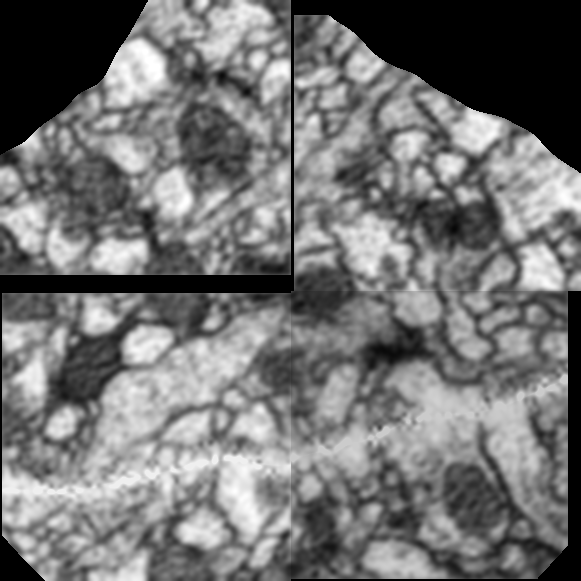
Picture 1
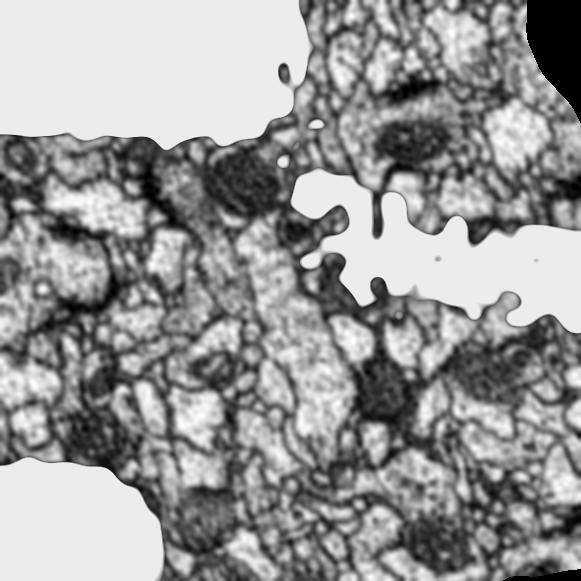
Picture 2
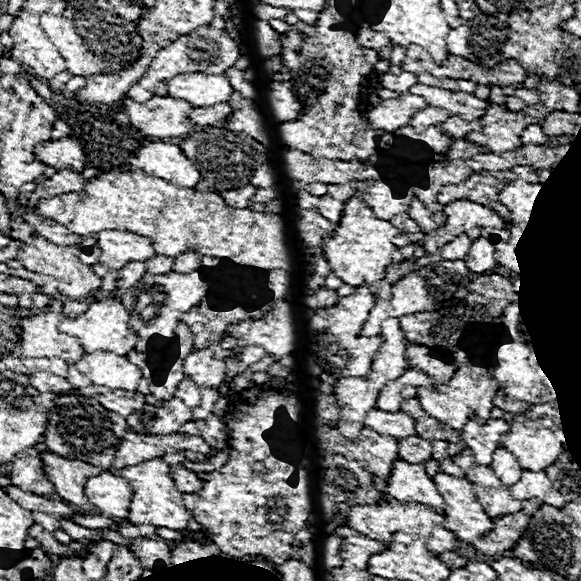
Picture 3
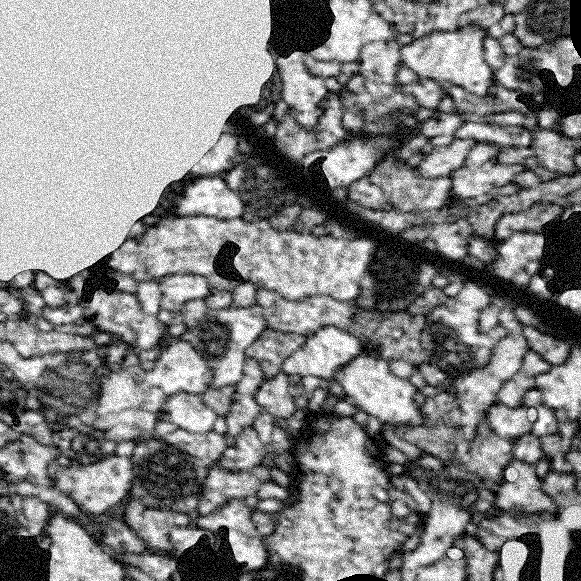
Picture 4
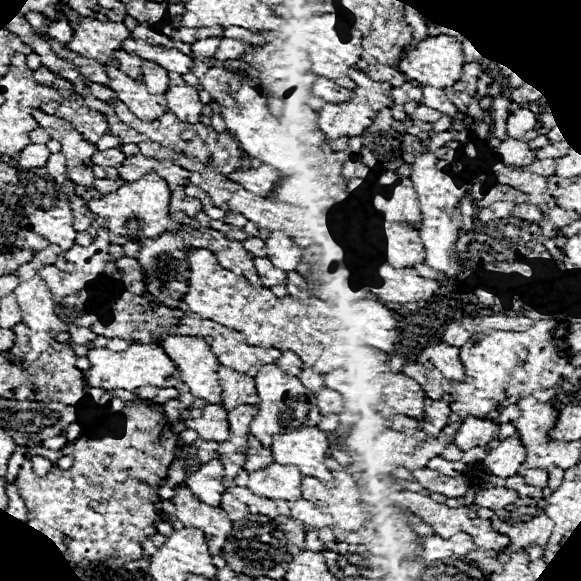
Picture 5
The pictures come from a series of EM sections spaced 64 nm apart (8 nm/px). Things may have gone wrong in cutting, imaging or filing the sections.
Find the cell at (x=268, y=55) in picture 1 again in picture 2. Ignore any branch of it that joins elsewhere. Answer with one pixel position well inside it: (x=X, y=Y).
(x=412, y=62)

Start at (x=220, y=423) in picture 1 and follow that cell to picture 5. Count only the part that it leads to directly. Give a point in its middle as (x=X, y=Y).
(x=312, y=381)

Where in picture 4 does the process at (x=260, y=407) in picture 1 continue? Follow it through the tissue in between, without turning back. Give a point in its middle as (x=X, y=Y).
(x=223, y=337)

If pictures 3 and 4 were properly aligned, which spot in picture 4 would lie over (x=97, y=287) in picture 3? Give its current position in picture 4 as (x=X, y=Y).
(x=166, y=334)

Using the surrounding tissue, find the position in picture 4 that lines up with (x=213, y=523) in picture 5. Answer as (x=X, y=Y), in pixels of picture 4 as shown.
(x=219, y=477)

